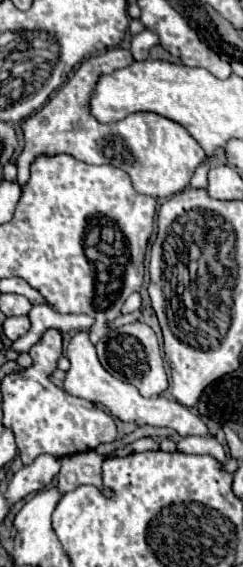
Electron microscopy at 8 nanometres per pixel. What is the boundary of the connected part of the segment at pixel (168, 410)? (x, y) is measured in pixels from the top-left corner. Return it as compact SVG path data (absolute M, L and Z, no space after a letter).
M79 331L69 347L67 347L67 357L71 361L71 369L67 371L67 377L65 377L65 391L75 395L75 397L81 397L81 399L87 399L91 403L97 403L97 405L103 405L107 407L117 419L121 419L123 423L137 423L137 425L153 425L153 427L169 427L173 431L177 431L181 437L185 435L201 435L201 437L207 437L211 435L207 425L195 415L191 413L185 405L177 403L173 397L167 399L163 395L159 397L143 397L137 387L129 385L129 383L123 383L119 379L115 379L113 375L109 375L103 365L99 363L97 359L97 353L95 353L95 345L89 341L89 331Z

